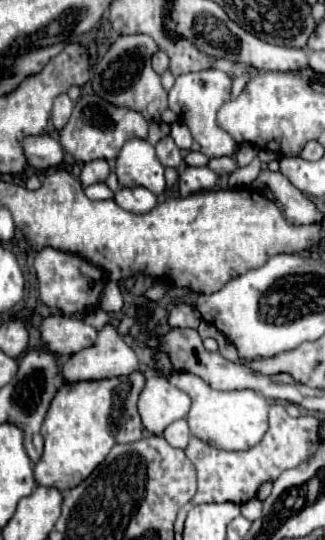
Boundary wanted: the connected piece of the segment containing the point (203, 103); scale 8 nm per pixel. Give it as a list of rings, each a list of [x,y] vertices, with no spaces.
[[[217,68],[181,74],[175,78],[173,88],[169,90],[169,108],[179,116],[179,120],[185,126],[189,126],[195,142],[201,146],[201,152],[207,158],[233,156],[237,150],[237,142],[217,124],[217,110],[221,108],[223,102],[227,102],[231,98],[229,90],[231,90],[231,78]]]

